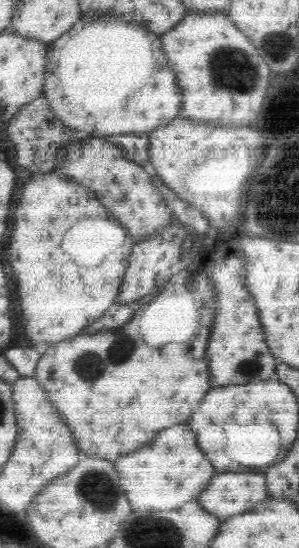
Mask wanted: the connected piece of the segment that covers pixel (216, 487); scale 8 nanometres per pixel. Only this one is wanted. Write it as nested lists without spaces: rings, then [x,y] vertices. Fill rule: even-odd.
[[[220,473],[206,485],[198,504],[223,520],[252,509],[256,503],[268,503],[266,486],[260,473]]]

